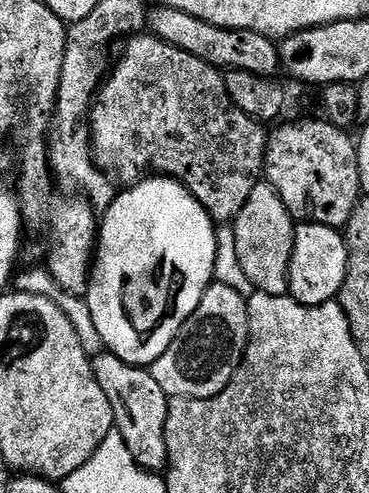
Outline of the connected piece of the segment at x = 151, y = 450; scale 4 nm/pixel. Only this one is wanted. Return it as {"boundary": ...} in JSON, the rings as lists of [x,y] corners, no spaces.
{"boundary":[[[102,351],[92,358],[92,362],[95,379],[99,379],[99,387],[103,387],[107,403],[111,403],[115,432],[123,435],[127,451],[131,451],[139,467],[149,470],[150,473],[160,474],[169,463],[165,427],[171,399],[165,394],[163,387],[155,383],[148,368],[127,363],[108,351]]]}

